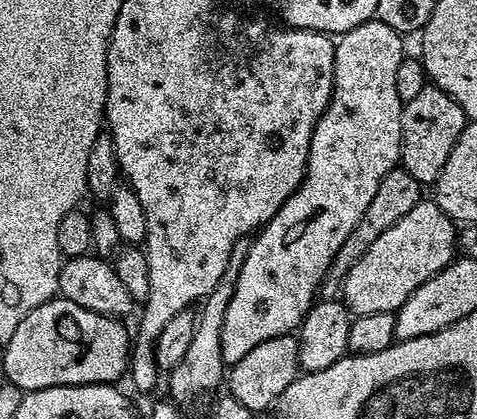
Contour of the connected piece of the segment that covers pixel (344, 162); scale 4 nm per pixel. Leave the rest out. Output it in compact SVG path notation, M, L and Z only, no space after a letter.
M373 19L354 27L335 42L332 97L324 108L324 114L312 128L304 179L268 224L255 234L256 242L248 245L233 297L226 307L218 346L225 362L240 361L242 355L254 351L258 343L291 334L299 326L317 300L318 290L338 247L346 243L362 219L370 199L374 199L374 191L378 191L378 183L382 183L384 176L397 168L400 160L402 102L395 87L395 71L406 57L404 41L405 38L386 27L386 23Z

